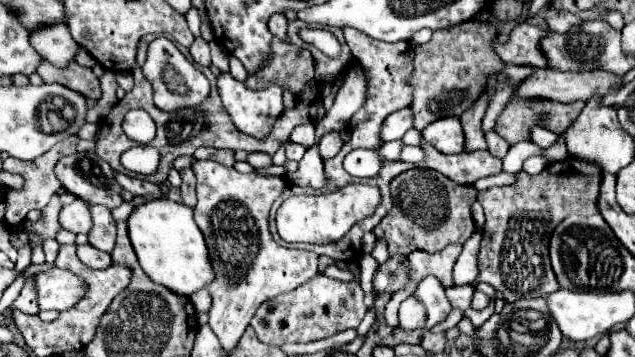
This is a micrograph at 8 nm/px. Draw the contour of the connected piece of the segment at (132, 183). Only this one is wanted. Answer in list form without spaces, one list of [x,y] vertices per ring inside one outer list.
[[[115,172],[115,180],[119,186],[123,186],[125,190],[129,190],[133,196],[155,196],[159,198],[159,186],[157,184],[151,184],[149,180],[145,178],[133,178],[133,176],[127,176],[123,172]]]

